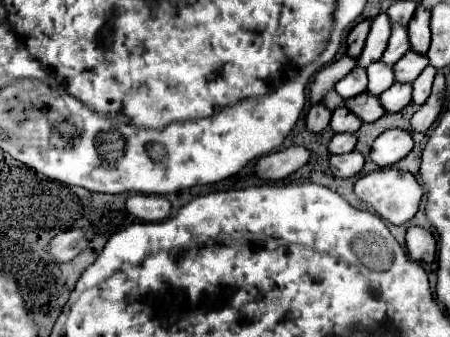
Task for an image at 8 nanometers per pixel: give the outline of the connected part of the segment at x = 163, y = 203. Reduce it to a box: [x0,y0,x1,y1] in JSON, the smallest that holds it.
[125,195,171,221]

